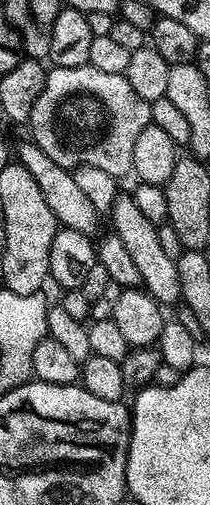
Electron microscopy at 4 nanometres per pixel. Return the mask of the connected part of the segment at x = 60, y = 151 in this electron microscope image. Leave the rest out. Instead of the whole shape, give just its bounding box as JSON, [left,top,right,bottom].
[27,65,150,179]

